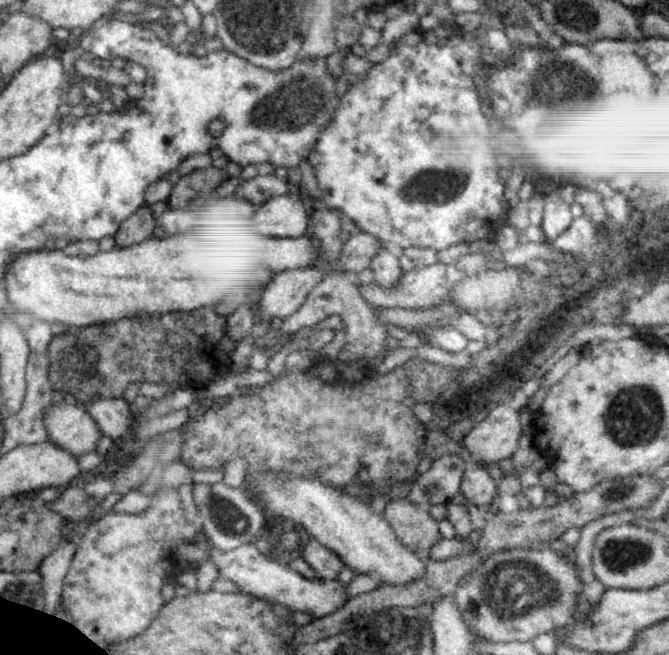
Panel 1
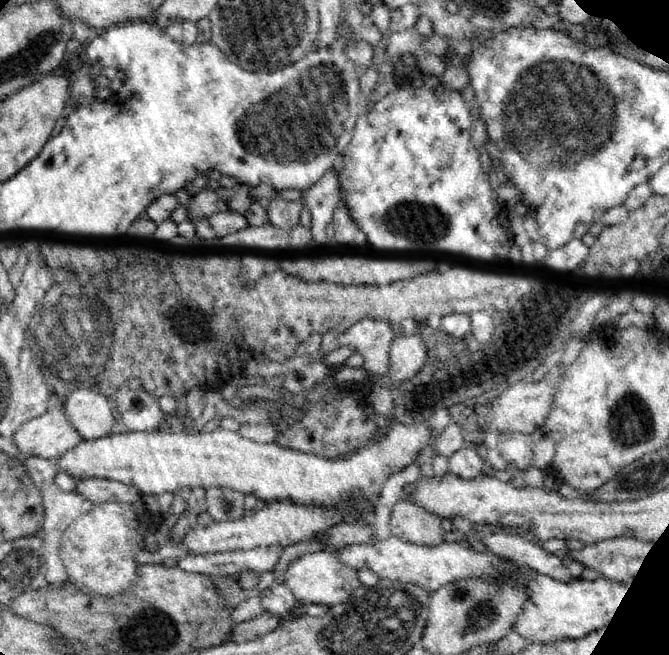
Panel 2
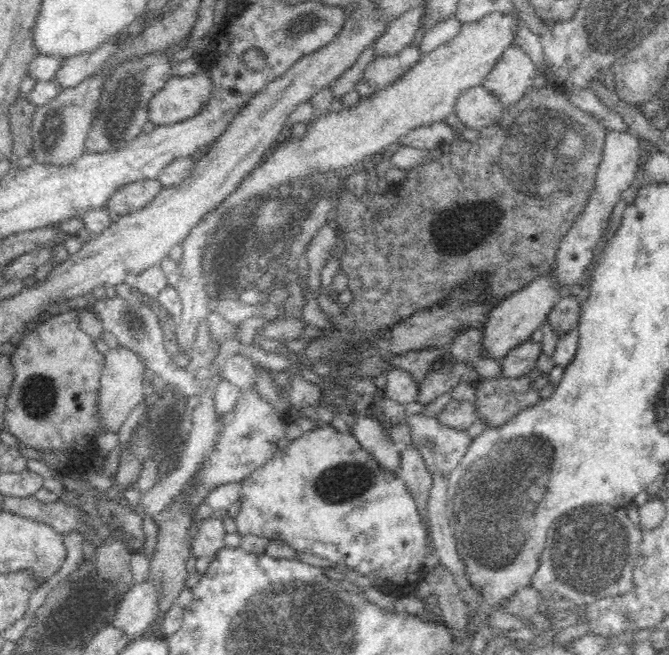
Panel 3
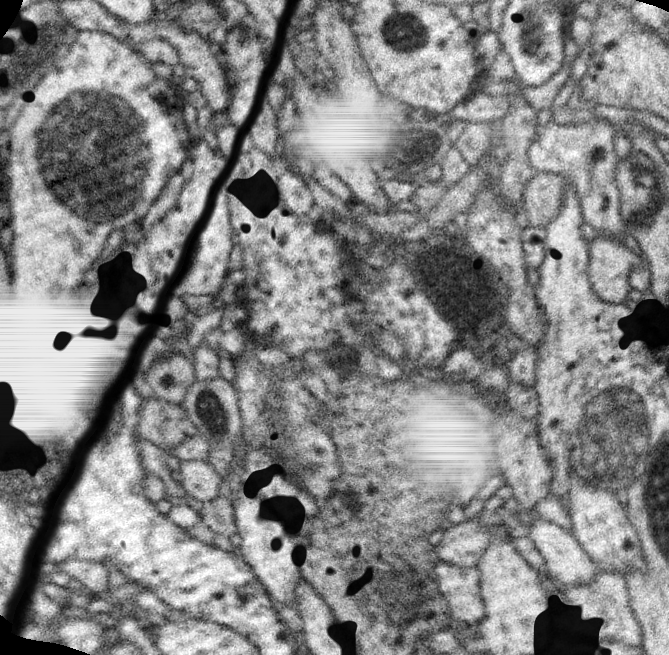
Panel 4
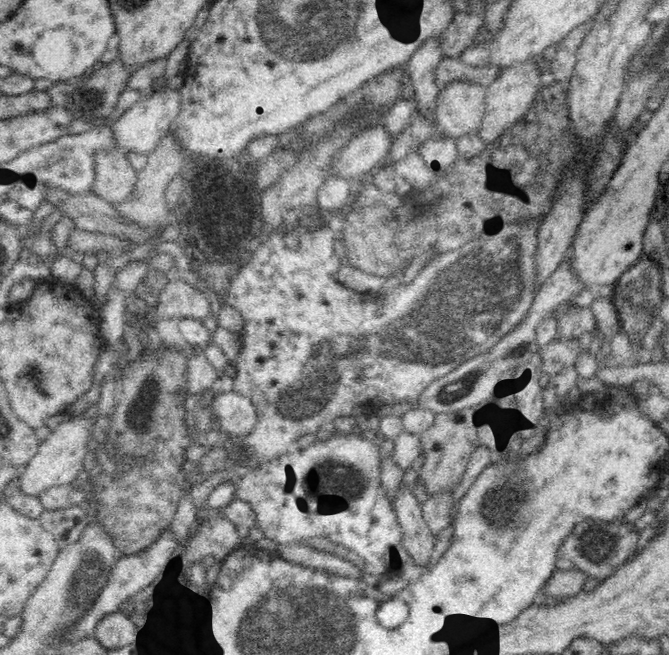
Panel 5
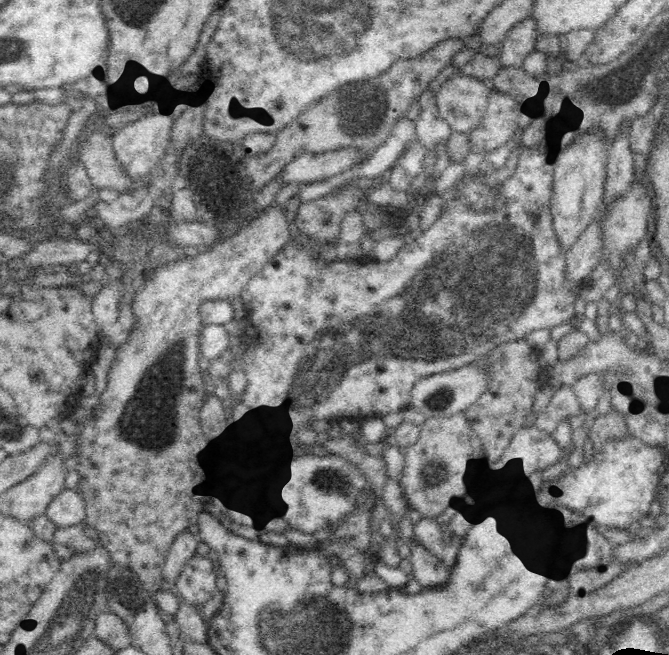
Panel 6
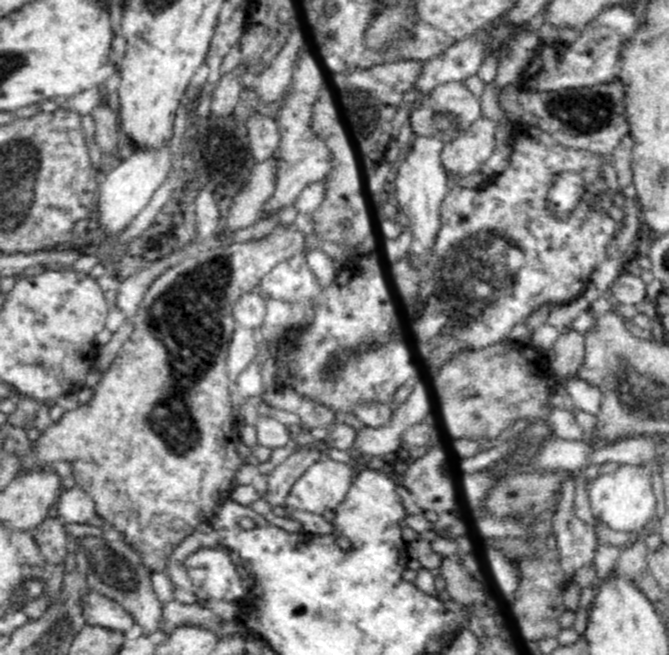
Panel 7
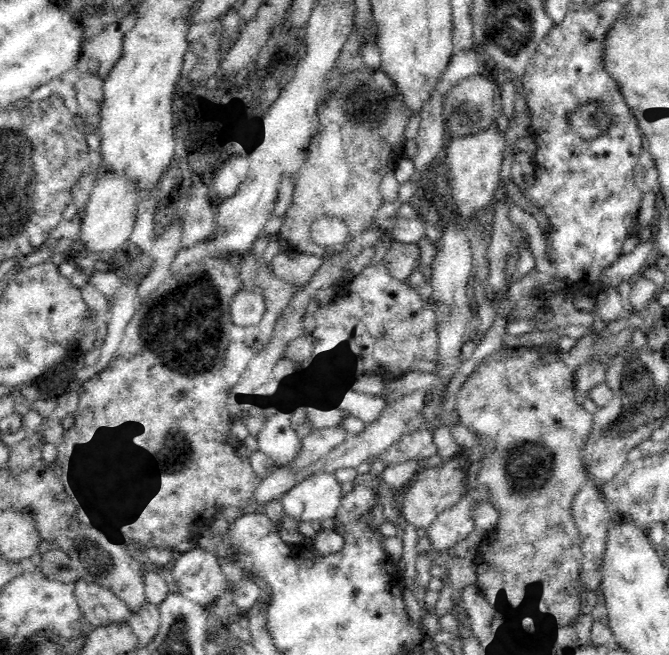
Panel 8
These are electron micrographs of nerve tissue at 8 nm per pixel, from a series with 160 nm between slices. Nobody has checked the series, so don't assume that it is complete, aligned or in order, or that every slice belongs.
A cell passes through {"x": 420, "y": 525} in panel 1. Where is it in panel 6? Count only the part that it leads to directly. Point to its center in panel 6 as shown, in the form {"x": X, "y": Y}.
{"x": 97, "y": 153}

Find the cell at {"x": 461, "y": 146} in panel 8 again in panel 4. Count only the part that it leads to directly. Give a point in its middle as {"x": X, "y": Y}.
{"x": 457, "y": 584}

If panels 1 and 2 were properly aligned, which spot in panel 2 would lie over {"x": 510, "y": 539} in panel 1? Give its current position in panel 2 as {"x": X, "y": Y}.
{"x": 508, "y": 530}

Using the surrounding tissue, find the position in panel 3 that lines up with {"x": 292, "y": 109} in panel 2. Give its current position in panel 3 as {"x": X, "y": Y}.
{"x": 507, "y": 498}

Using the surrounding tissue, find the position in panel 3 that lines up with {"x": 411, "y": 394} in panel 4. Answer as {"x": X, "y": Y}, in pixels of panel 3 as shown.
{"x": 344, "y": 227}

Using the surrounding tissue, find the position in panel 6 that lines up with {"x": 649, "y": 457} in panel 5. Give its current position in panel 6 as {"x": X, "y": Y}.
{"x": 650, "y": 462}

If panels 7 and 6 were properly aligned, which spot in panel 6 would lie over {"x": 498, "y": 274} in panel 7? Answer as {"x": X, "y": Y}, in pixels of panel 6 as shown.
{"x": 517, "y": 274}

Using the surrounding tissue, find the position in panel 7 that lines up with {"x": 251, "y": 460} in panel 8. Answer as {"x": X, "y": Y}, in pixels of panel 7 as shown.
{"x": 261, "y": 458}

